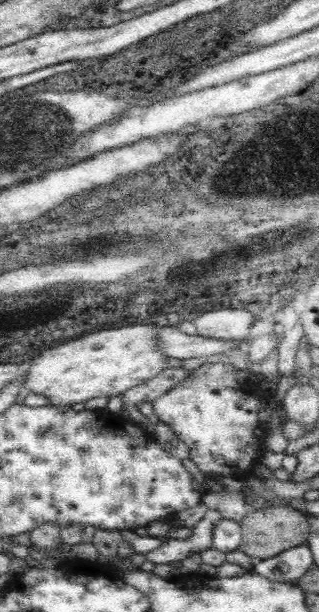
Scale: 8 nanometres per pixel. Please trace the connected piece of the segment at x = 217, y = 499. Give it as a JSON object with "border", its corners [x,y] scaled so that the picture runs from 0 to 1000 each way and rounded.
{"border":[[[724,799],[639,802],[630,815],[652,833],[677,832],[690,837],[696,846],[746,855],[765,850],[765,845],[787,833],[765,820],[755,804],[727,802]]]}

